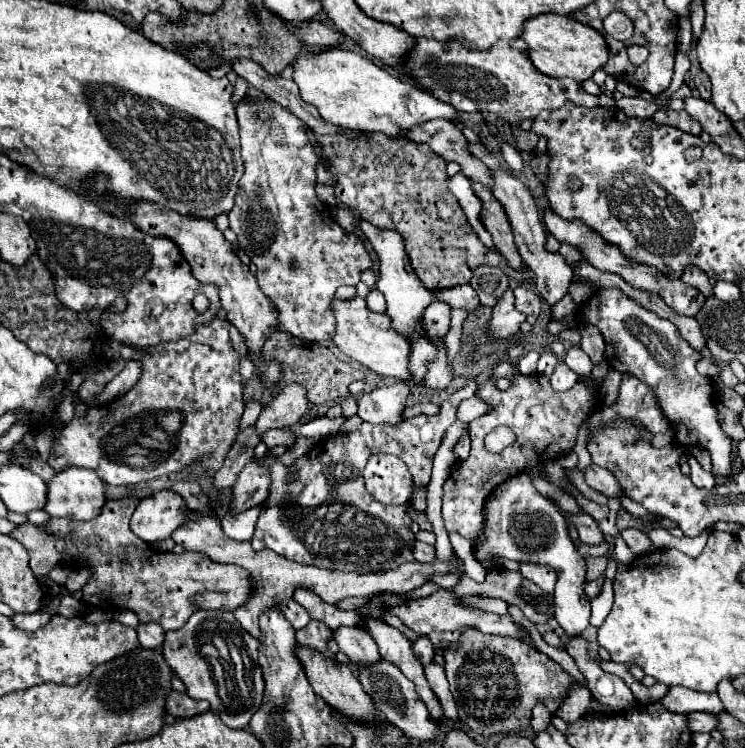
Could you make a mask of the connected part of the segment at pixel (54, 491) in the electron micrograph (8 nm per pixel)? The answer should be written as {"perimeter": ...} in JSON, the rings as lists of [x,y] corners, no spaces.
{"perimeter":[[[65,468],[47,482],[47,502],[43,510],[49,516],[91,520],[105,504],[103,482],[85,468]]]}

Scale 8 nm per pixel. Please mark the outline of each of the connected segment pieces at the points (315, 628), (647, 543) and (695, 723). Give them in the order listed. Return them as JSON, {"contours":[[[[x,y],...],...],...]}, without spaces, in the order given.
{"contours":[[[[311,620],[305,628],[301,628],[297,632],[297,642],[301,646],[307,646],[307,648],[313,648],[313,650],[319,650],[319,652],[325,652],[327,650],[327,638],[333,636],[331,630],[325,628],[325,624],[317,624],[317,620]]],[[[625,528],[625,530],[621,530],[619,534],[623,536],[623,540],[627,542],[627,546],[629,546],[629,548],[633,550],[633,554],[637,554],[637,556],[649,554],[651,548],[653,548],[651,540],[649,540],[641,530],[637,530],[637,528]]],[[[691,712],[689,716],[689,728],[693,732],[713,732],[717,726],[717,716],[709,712]]]]}

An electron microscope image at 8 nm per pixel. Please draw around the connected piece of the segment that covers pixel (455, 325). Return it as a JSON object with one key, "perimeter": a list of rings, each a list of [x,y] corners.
{"perimeter":[[[453,308],[453,310],[451,310],[451,328],[449,328],[449,330],[461,330],[467,314],[469,314],[469,312],[463,310],[463,308]]]}

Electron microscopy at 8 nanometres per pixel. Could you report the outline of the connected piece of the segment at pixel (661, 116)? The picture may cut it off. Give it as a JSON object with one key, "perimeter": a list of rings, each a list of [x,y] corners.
{"perimeter":[[[661,108],[661,110],[657,110],[657,112],[653,114],[653,120],[655,120],[657,124],[667,124],[667,126],[679,128],[679,130],[683,130],[683,132],[687,132],[687,134],[693,134],[693,136],[699,136],[699,134],[701,134],[701,124],[699,124],[695,118],[691,118],[685,110],[675,112],[675,110],[665,110],[665,108]]]}

